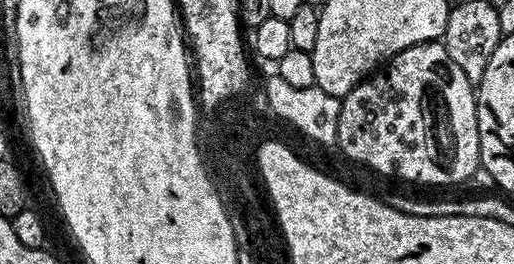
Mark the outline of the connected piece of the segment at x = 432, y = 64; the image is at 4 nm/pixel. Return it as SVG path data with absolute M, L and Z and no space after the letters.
M441 40L425 41L419 45L408 47L400 51L395 57L391 57L377 71L370 74L365 81L360 82L352 92L347 93L341 98L341 107L339 113L339 127L337 136L337 148L342 148L342 153L346 157L351 157L354 161L359 161L362 165L367 165L370 169L375 169L378 173L390 177L386 179L397 179L398 181L408 181L419 187L434 187L430 185L458 185L461 181L466 181L474 172L479 172L480 158L478 155L478 103L476 100L475 86L452 63L452 55L448 55L446 46Z

